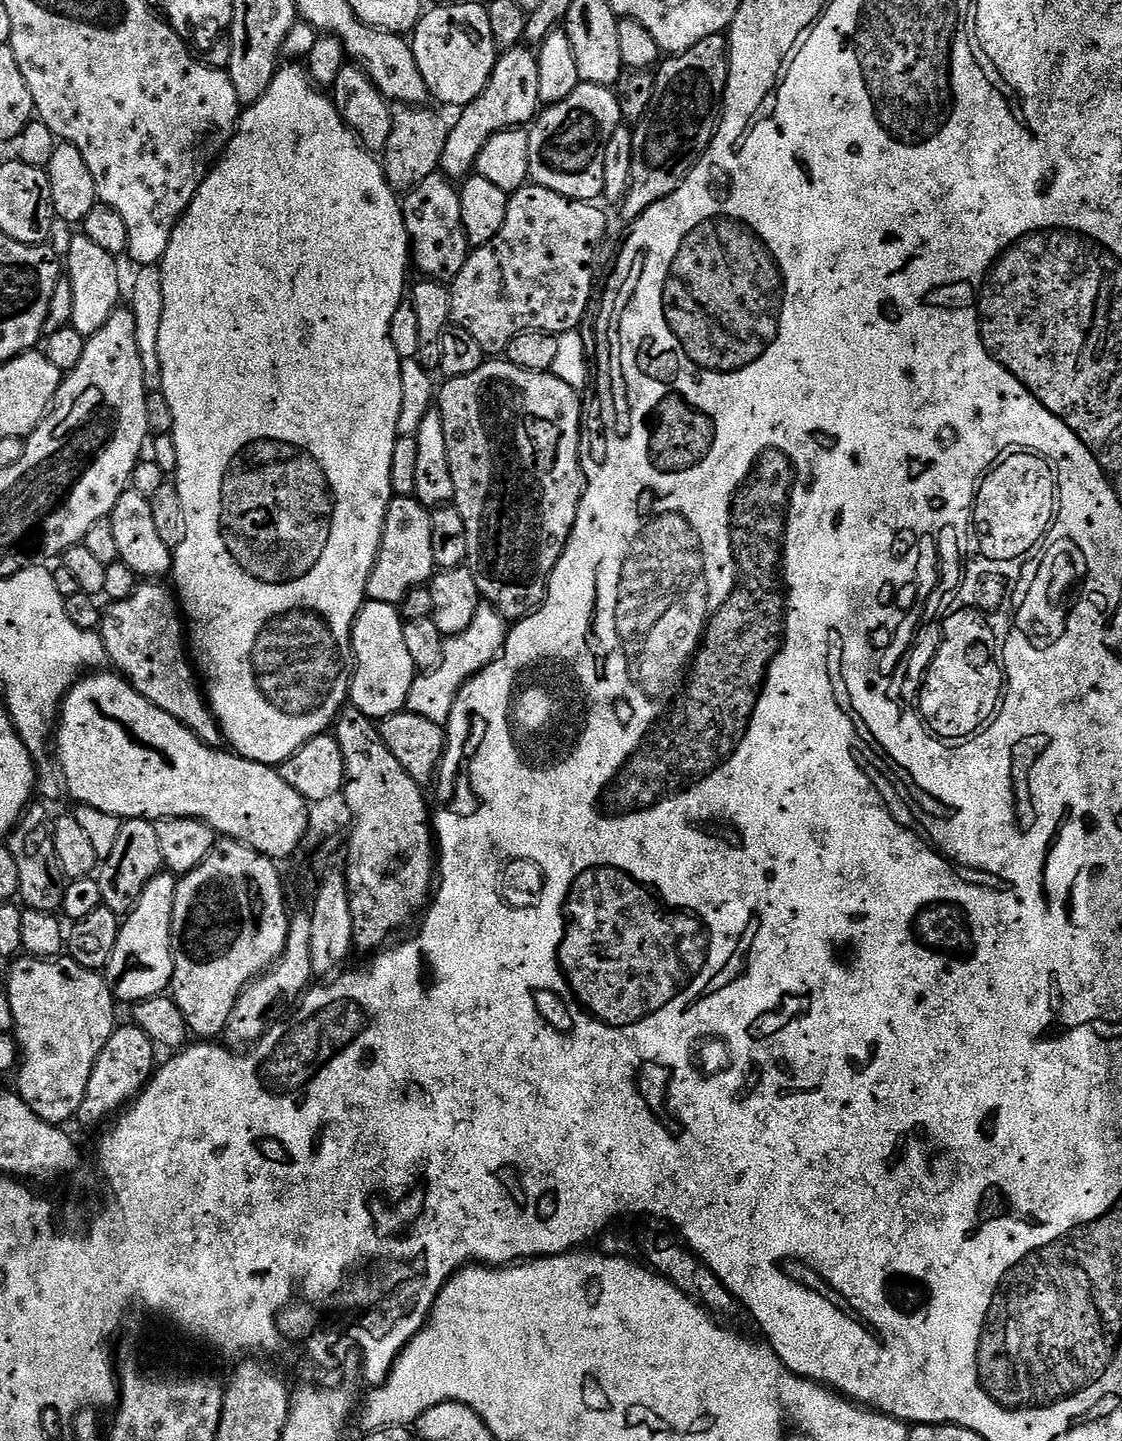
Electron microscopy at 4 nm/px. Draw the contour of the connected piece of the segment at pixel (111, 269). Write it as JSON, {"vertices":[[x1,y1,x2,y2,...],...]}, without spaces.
{"vertices":[[82,234,68,244,68,264,66,260,66,278,71,282,74,290,74,314,70,327,78,330,78,334,84,337,93,336,115,314,116,309,121,307,120,300,120,268,117,257,102,250,95,242,90,242]]}

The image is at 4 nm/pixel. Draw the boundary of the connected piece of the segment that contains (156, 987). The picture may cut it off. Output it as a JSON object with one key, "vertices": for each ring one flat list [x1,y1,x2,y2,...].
{"vertices":[[160,871,148,883,146,890,142,890,142,898,138,898,131,912,123,917,118,946,114,946,114,954,106,969,106,979,113,997,120,1002,125,1000,125,1005,131,1006,140,1000,163,996,172,987,172,915,176,882,177,877,171,872]]}

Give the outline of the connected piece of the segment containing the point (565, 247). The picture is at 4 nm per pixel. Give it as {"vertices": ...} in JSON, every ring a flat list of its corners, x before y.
{"vertices":[[531,182,511,193,502,230,481,248,472,248,462,270,450,281,452,324,466,330,486,354,500,354,523,332,574,332,581,326,592,300,596,251,608,232,608,216,595,203,571,200]]}

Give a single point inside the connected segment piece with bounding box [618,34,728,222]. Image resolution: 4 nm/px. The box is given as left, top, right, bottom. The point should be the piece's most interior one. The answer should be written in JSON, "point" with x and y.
{"point":[667,142]}

